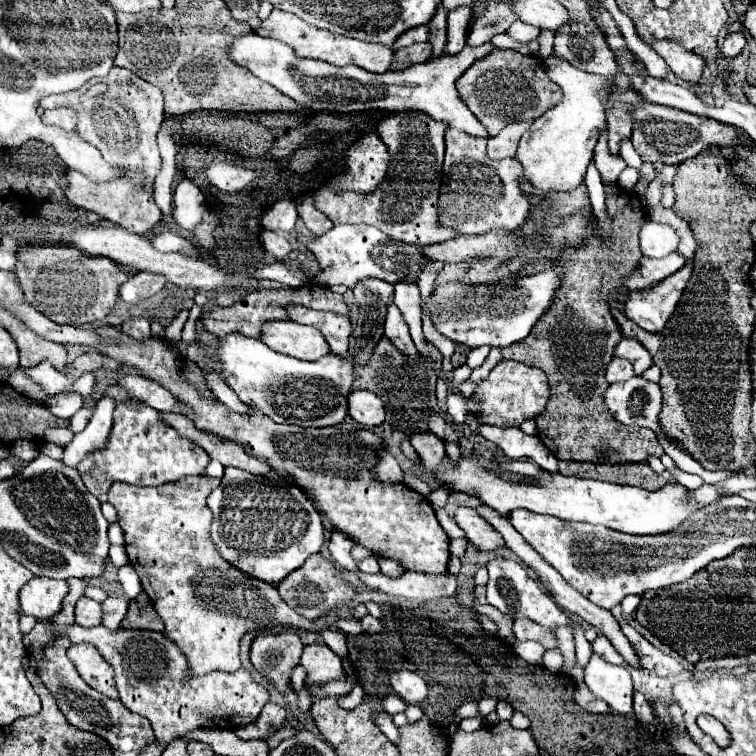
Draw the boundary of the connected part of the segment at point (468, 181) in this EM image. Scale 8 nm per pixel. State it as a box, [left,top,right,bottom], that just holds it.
[438,129,530,235]

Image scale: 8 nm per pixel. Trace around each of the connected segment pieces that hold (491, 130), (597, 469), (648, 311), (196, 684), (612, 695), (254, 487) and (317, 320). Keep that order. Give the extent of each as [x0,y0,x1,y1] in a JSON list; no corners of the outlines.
[[458,51,562,137],[560,461,678,491],[624,261,692,333],[68,625,270,743],[584,653,632,713],[208,467,324,585],[288,305,350,357]]

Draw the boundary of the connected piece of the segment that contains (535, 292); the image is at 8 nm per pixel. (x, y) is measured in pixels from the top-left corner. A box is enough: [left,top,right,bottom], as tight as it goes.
[422,269,560,347]

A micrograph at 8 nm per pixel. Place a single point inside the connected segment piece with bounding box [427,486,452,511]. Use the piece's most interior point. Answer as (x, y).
(438, 499)

